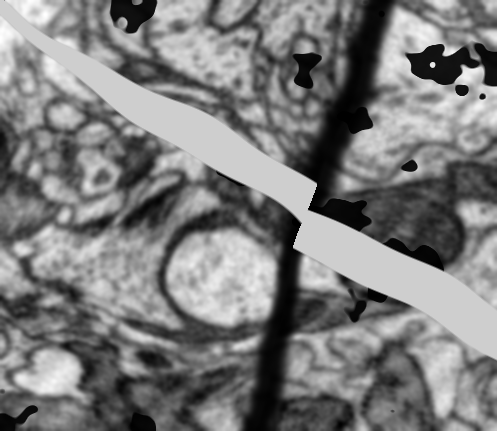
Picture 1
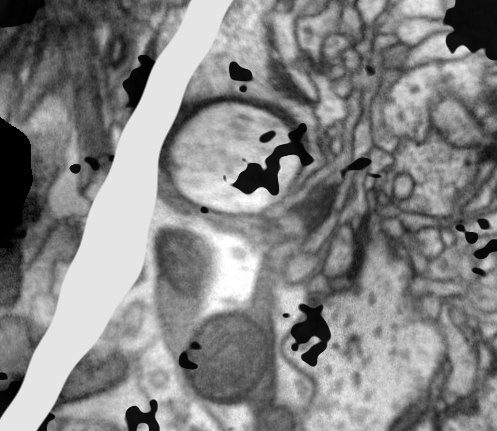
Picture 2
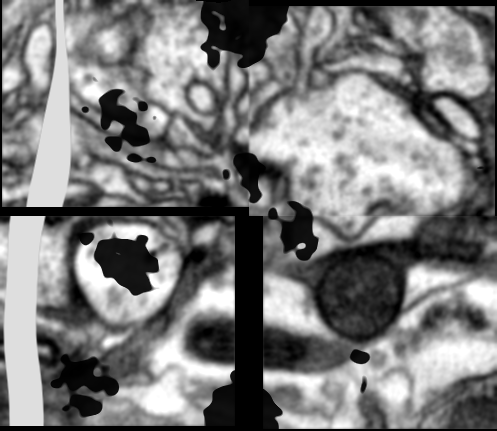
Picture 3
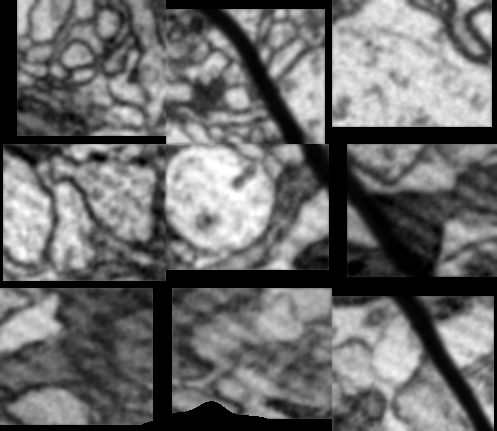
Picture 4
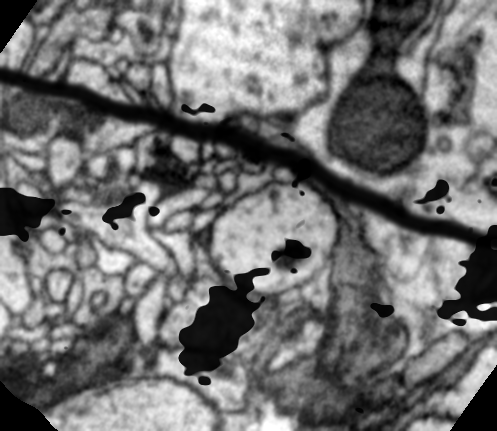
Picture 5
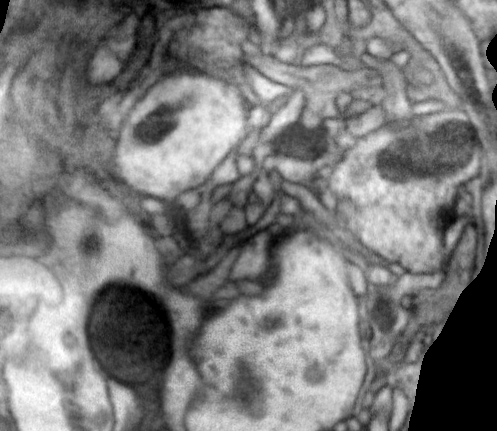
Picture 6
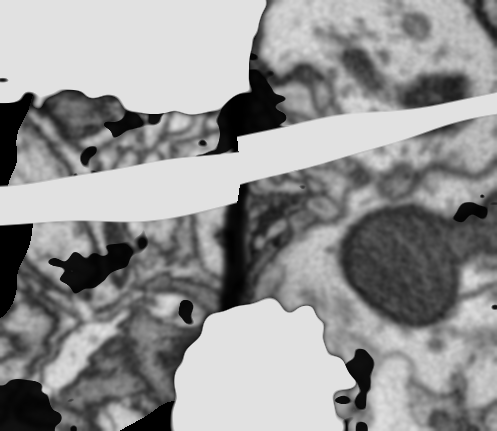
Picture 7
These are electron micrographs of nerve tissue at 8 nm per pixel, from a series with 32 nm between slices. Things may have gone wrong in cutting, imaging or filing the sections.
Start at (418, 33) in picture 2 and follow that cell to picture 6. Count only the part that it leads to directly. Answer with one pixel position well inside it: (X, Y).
(376, 47)

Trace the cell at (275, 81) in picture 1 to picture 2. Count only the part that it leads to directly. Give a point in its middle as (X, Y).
(378, 160)

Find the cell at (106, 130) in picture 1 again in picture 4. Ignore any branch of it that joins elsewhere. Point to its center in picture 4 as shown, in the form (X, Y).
(80, 75)

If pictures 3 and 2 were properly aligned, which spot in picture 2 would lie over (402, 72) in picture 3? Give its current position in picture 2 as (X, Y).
(457, 392)

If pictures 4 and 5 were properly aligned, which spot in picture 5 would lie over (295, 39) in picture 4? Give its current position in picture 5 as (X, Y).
(154, 66)

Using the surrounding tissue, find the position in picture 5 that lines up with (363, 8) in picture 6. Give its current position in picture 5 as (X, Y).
(52, 289)

